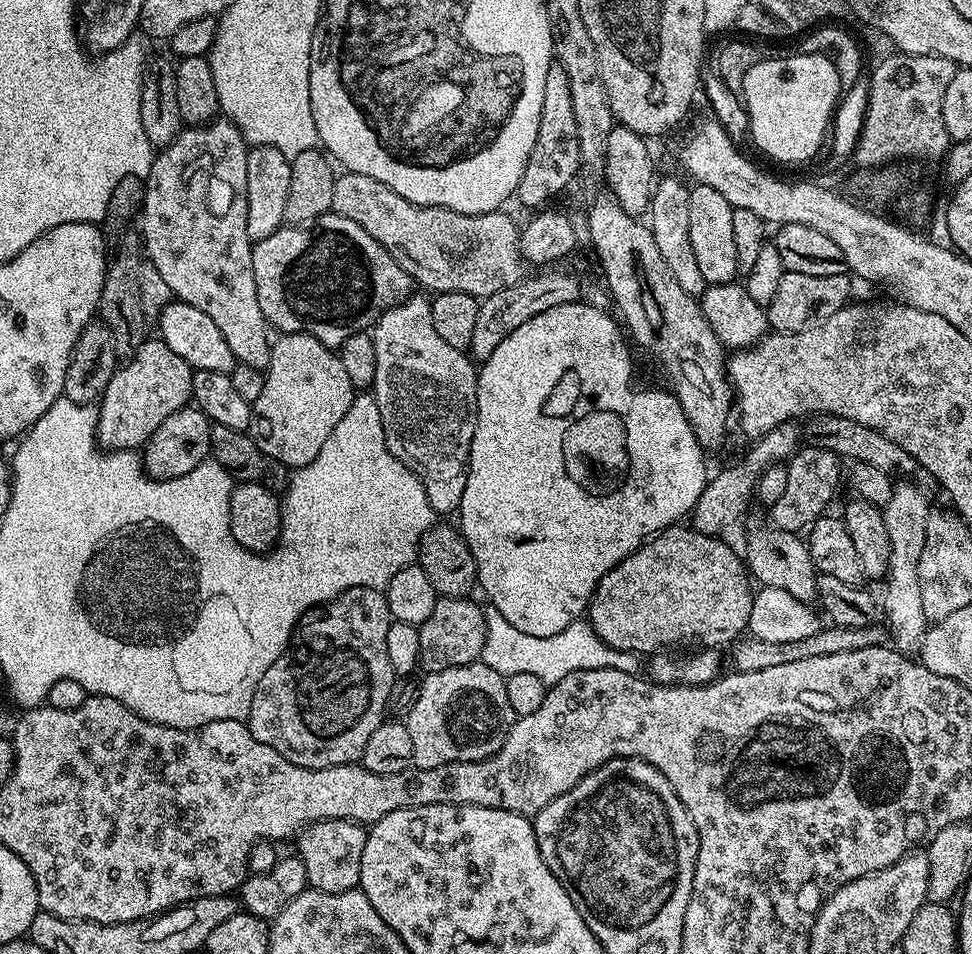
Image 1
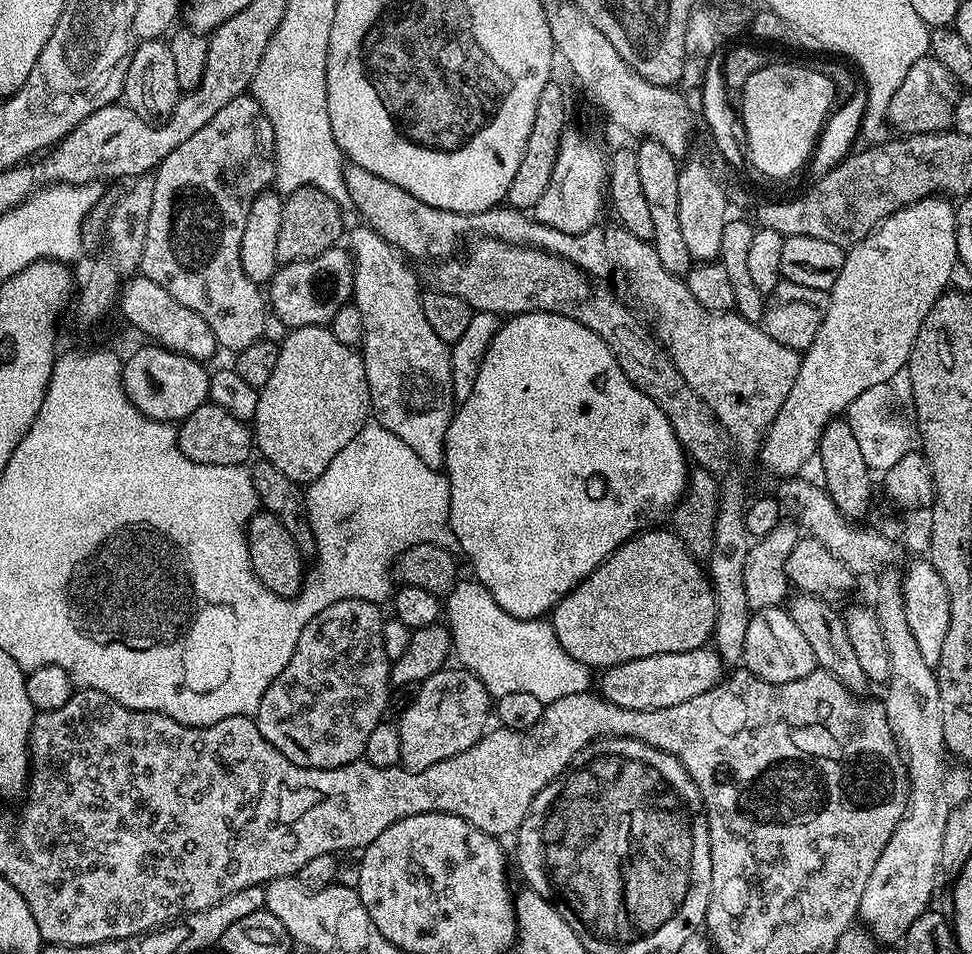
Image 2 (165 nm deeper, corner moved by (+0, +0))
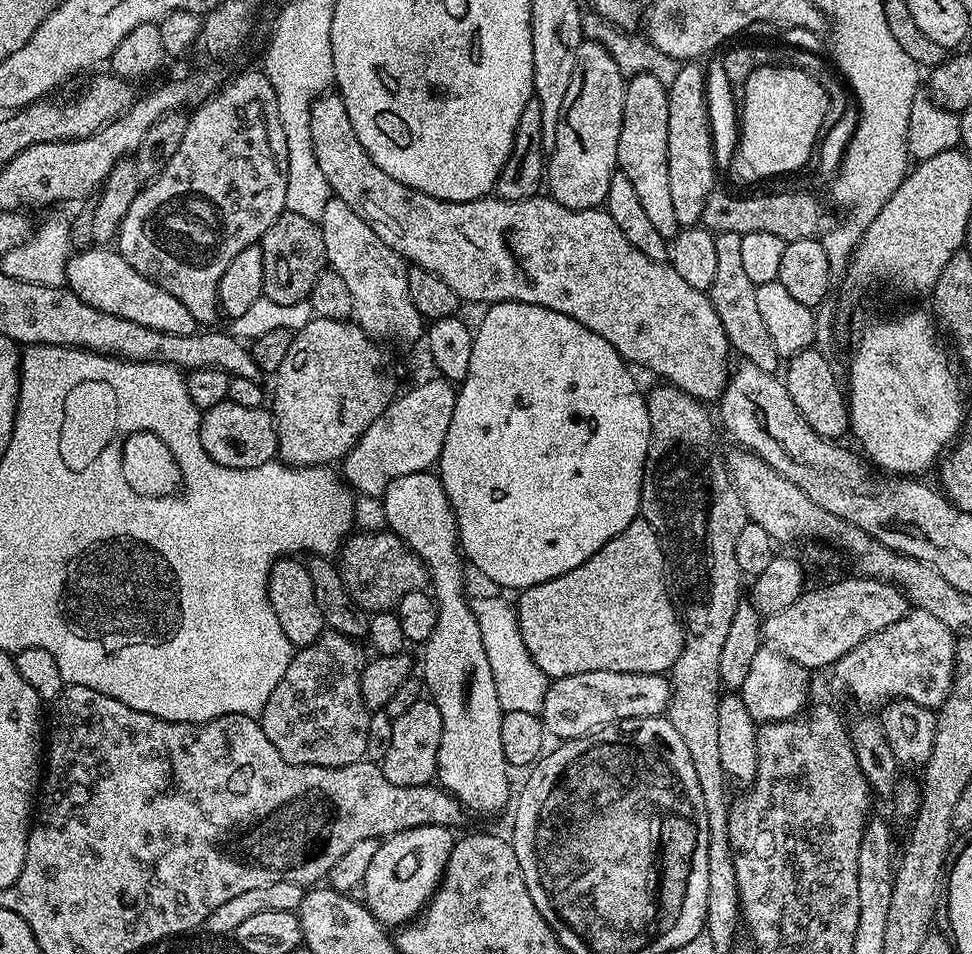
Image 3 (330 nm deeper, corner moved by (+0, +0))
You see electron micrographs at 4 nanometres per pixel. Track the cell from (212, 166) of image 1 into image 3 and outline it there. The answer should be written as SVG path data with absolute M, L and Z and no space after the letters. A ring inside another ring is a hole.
M262 70L238 73L225 88L223 85L215 96L204 101L193 112L196 113L188 116L182 146L178 146L177 152L172 155L170 162L162 170L162 174L158 174L155 180L145 183L136 193L134 202L130 202L130 210L126 210L126 218L122 218L120 229L116 231L114 244L120 256L126 258L126 262L130 262L130 266L134 266L138 274L162 286L162 290L174 294L174 298L178 298L178 302L182 302L182 306L186 306L186 310L194 314L197 325L212 326L215 325L212 323L218 318L221 319L222 316L218 298L218 282L222 274L226 274L226 266L230 266L232 259L242 254L246 246L259 244L261 236L266 234L266 230L270 230L272 223L286 210L284 203L288 185L288 151L286 150L286 134L282 130L282 118L278 114L278 102L274 98L274 86L270 86L270 78Z

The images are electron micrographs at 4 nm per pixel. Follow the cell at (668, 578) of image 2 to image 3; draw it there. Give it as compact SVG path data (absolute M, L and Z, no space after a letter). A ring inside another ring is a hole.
M642 518L632 520L630 526L626 526L626 530L622 530L622 534L610 538L610 542L606 542L606 546L602 550L598 550L593 556L586 558L586 562L582 562L582 566L574 566L574 570L566 570L566 574L562 574L558 578L550 578L550 582L542 582L538 586L530 586L529 588L523 589L523 591L519 593L519 596L520 601L515 601L514 607L516 617L518 618L520 633L522 634L522 640L526 642L526 650L530 650L530 658L534 658L538 670L545 672L549 678L584 674L586 671L622 671L627 674L664 674L674 666L678 654L682 654L684 627L680 624L680 618L676 615L676 607L672 604L670 584L666 579L664 549L660 546L658 534Z

